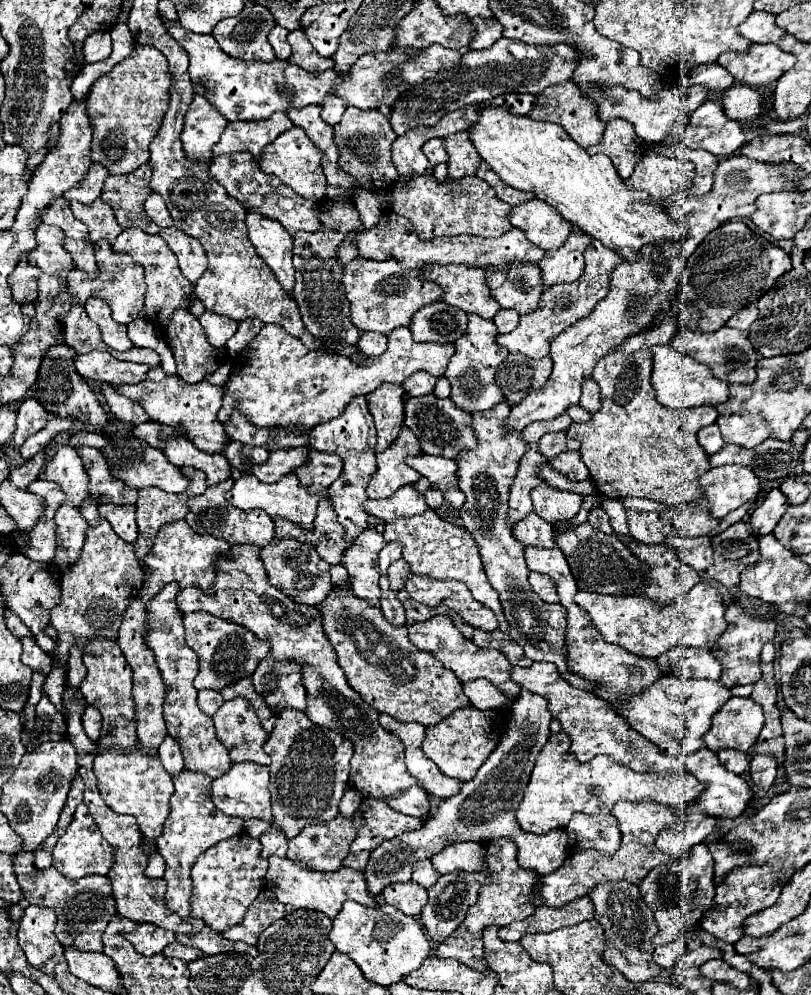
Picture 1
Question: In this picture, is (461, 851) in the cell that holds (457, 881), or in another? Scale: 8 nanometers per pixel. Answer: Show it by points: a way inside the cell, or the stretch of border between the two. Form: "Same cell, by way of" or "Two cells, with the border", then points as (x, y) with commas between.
Two cells, with the border (441, 875), (449, 874), (455, 872), (456, 870), (464, 870), (464, 872), (475, 872), (476, 870), (483, 868), (485, 865)

